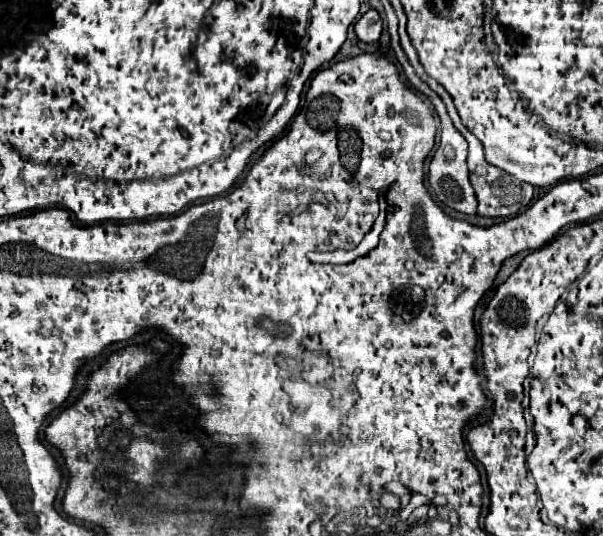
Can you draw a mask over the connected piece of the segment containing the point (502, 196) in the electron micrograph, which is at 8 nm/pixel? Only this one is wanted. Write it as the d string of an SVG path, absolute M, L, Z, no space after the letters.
M429 77L429 79L423 79L423 81L443 99L443 103L445 103L445 107L447 107L447 113L449 113L449 117L451 117L455 129L457 129L457 131L467 139L467 143L469 143L467 165L469 165L469 181L471 181L471 185L473 185L473 189L475 189L475 195L477 195L477 201L479 201L477 213L483 215L483 217L503 217L503 219L507 219L507 217L513 217L513 215L521 213L523 209L527 209L527 205L529 205L531 199L533 199L533 185L527 185L525 181L519 181L519 179L515 179L515 177L511 177L511 175L509 175L509 181L507 181L507 179L505 179L505 173L503 173L501 169L489 165L489 163L485 161L481 141L479 141L475 135L471 135L465 125L461 125L461 119L459 119L459 115L457 115L457 111L455 111L455 107L453 107L453 101L451 101L449 93L447 93L435 79L431 79L431 77Z

